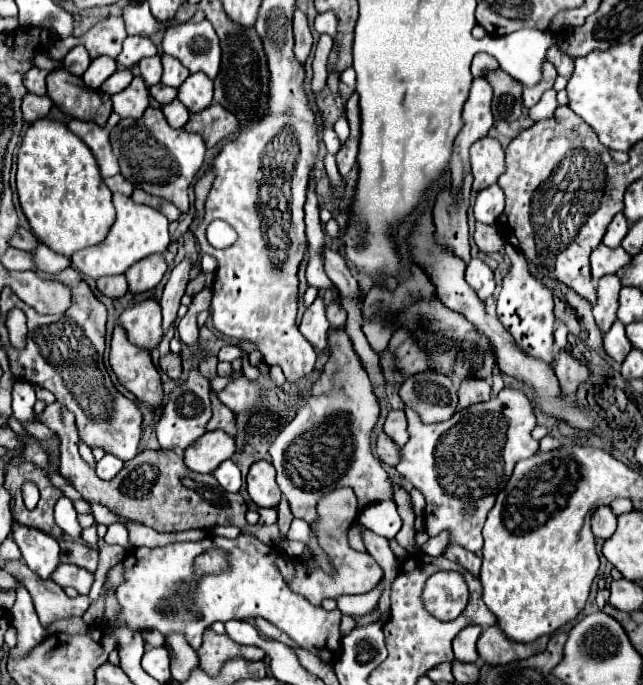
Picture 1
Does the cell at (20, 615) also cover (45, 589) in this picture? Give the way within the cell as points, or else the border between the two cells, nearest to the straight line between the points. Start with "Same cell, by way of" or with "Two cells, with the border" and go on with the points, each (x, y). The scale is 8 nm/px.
Two cells, with the border (17, 581), (20, 581), (26, 587), (26, 590), (28, 590), (30, 596), (32, 596), (32, 600), (40, 624), (47, 630)

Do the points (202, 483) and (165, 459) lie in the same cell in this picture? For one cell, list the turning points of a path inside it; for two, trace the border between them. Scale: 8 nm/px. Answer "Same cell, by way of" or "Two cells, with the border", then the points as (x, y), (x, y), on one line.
Same cell, by way of (200, 481)

